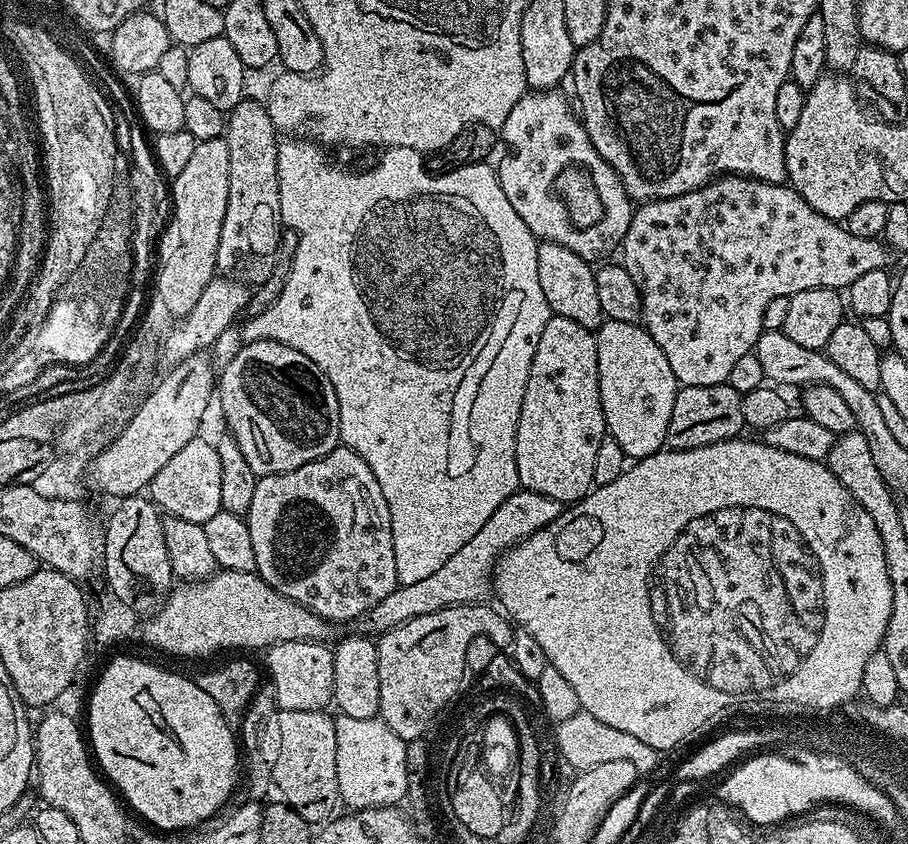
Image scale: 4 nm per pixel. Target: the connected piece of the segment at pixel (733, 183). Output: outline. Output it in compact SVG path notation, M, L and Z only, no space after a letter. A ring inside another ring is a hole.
M727 174L712 180L709 184L703 184L693 192L675 196L669 200L649 200L641 203L633 211L632 221L624 235L623 252L624 269L630 274L630 278L634 278L634 286L638 286L642 294L643 327L650 334L650 338L658 342L660 354L666 358L668 370L674 374L676 383L680 386L714 386L725 383L730 370L737 364L738 358L755 349L761 332L765 331L766 306L770 306L774 298L790 297L802 290L814 290L815 288L847 290L857 278L862 278L862 274L867 274L870 270L888 268L890 264L888 262L890 249L883 239L858 238L858 234L850 234L850 230L843 223L818 214L818 210L811 208L787 183L771 184L754 180L751 176Z

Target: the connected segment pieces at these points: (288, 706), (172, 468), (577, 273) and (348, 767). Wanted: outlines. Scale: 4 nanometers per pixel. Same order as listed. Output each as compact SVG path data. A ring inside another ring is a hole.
M291 640L278 642L267 649L268 672L270 682L277 695L280 710L314 710L325 711L333 703L334 658L332 648L327 643L315 640Z
M204 439L186 442L186 446L182 446L182 450L154 474L150 485L150 499L161 513L202 525L220 512L222 502L222 462L215 443Z
M549 240L539 241L536 249L538 282L542 286L542 294L546 294L546 302L552 313L562 318L570 318L570 322L578 322L578 326L593 330L605 323L602 305L598 303L598 286L593 265L578 254L574 254L574 250L566 250L566 246Z
M337 715L335 722L336 741L338 742L338 790L340 791L340 800L343 803L348 803L347 807L352 810L361 808L391 808L399 805L408 795L408 782L410 779L410 773L408 773L409 745L402 738L398 738L398 734L394 734L394 730L390 730L390 726L386 726L386 722L379 718L350 718L349 716Z

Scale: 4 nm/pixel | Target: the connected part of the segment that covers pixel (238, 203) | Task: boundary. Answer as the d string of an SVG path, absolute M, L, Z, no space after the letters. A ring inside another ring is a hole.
M251 98L241 100L239 106L232 109L226 120L226 139L228 149L230 150L230 198L226 202L226 218L222 222L222 234L218 242L218 254L216 255L217 273L225 276L233 277L237 280L244 281L249 286L259 286L262 282L266 282L266 278L270 278L270 274L276 265L276 254L280 251L280 233L282 231L282 221L280 219L280 191L278 190L278 150L280 149L280 140L274 122L270 118L267 107L263 103L260 104Z

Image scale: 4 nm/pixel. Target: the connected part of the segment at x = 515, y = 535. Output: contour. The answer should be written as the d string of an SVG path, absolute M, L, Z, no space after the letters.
M517 490L510 498L506 498L506 502L502 502L502 506L498 506L498 510L494 510L490 522L486 522L486 526L482 526L482 530L478 530L478 534L474 534L474 538L470 538L470 542L466 542L466 546L462 546L462 550L458 550L458 554L454 554L454 558L447 560L436 573L430 574L430 578L422 578L418 582L399 585L389 596L382 598L382 602L378 602L378 606L374 606L371 610L370 621L372 620L373 628L371 631L383 634L394 626L398 626L402 622L410 622L422 614L434 614L443 608L455 608L458 604L481 603L485 599L484 595L493 591L496 564L501 556L515 544L521 544L530 534L542 530L550 522L557 520L561 511L562 505L554 498L546 498L546 494Z

